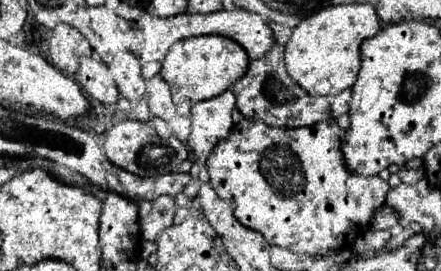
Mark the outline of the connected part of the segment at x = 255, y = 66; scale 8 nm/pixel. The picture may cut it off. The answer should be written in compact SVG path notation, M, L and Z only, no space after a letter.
M277 45L263 55L263 59L251 59L247 71L233 85L233 95L237 97L237 111L249 121L263 121L271 127L301 127L315 125L329 117L329 97L309 95L303 87L299 87L285 69L283 59L285 47Z

